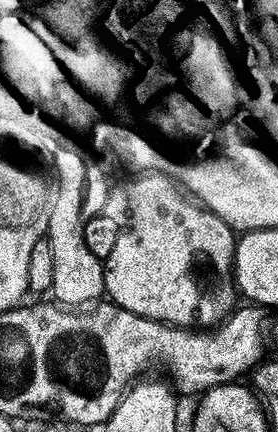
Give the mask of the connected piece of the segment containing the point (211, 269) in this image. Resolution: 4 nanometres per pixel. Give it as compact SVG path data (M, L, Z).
M149 172L128 179L132 180L124 180L109 191L102 211L117 224L116 241L108 257L105 255L102 260L107 299L148 320L186 329L195 326L208 330L227 320L238 304L238 289L232 271L237 233L222 218L189 198L185 189L171 176Z

